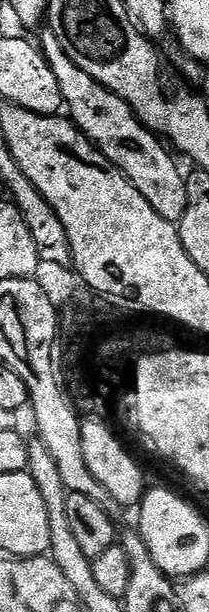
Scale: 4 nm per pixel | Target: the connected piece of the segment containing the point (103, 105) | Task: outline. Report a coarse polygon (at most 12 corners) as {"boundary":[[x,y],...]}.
{"boundary":[[39,46],[72,122],[167,223],[186,213],[173,152],[68,59]]}

